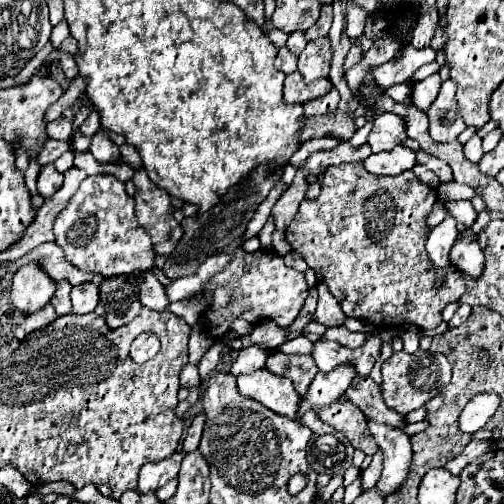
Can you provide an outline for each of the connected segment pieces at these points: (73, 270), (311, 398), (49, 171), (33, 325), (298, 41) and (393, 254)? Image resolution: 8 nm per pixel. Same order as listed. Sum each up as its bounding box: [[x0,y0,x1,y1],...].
[[18,242,104,286],[302,364,356,412],[38,166,64,198],[16,304,56,340],[286,32,308,56],[286,162,466,330]]

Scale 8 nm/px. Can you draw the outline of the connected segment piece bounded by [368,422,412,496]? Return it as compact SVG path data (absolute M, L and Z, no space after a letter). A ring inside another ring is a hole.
M368 422L368 428L384 456L384 470L376 488L384 496L388 496L390 492L394 492L394 488L402 486L408 476L408 466L412 460L410 438L402 430L388 424Z

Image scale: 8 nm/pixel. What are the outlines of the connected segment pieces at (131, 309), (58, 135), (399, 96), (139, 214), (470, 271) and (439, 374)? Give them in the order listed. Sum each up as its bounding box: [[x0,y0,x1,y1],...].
[[94,278,142,328],[46,116,72,140],[386,83,412,104],[134,168,184,258],[450,236,484,278],[382,350,452,416]]

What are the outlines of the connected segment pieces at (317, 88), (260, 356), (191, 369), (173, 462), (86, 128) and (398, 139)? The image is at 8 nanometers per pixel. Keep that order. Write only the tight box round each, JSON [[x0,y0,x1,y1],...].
[[284,72,332,104],[230,346,268,376],[180,364,200,388],[138,450,184,494],[80,110,100,136],[368,114,406,154]]

